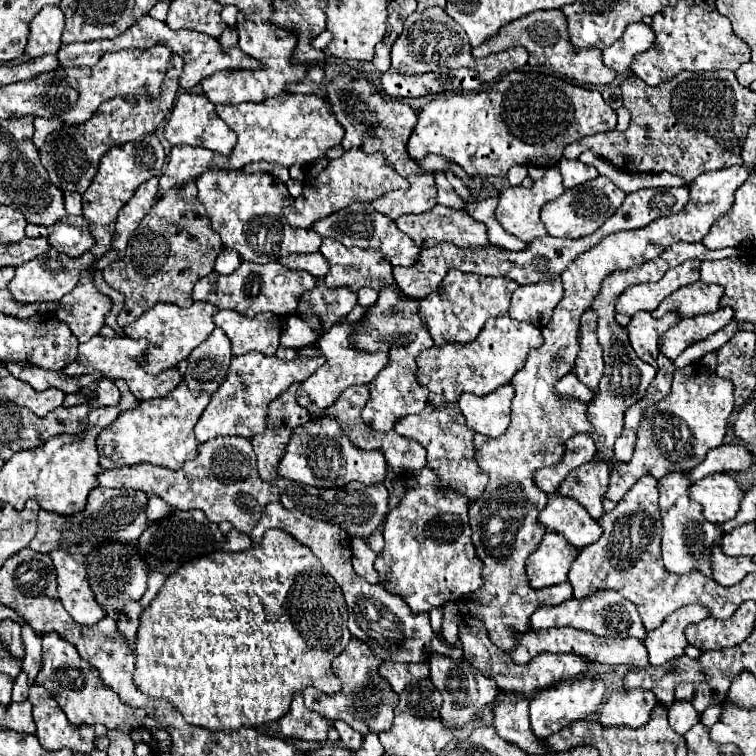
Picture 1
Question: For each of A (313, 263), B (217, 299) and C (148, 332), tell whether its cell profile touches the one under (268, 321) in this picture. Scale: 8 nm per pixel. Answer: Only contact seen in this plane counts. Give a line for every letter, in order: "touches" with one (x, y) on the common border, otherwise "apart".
A: apart
B: touches (247, 315)
C: touches (212, 318)

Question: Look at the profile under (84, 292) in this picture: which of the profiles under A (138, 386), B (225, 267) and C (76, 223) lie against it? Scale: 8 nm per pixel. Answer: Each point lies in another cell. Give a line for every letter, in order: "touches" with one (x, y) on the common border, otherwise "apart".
A: touches (90, 339)
B: apart
C: apart

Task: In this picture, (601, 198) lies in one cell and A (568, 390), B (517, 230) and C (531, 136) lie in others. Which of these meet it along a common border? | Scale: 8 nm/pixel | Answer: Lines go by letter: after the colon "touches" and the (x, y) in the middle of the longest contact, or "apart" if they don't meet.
A: apart
B: touches (540, 209)
C: apart

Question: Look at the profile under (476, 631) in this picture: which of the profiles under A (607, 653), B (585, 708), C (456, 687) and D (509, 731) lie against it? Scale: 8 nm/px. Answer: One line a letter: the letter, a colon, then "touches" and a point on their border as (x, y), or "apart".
A: touches (550, 652)
B: touches (546, 688)
C: touches (481, 672)
D: touches (509, 692)

